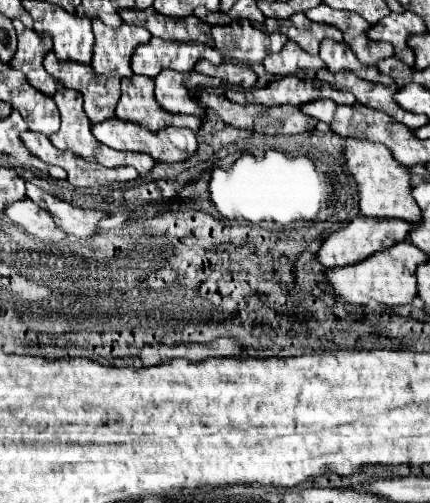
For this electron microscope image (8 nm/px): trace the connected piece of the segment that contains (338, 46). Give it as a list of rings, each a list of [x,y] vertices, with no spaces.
[[[324,39],[321,42],[319,56],[326,64],[326,68],[333,73],[345,70],[355,73],[353,67],[359,63],[355,53],[349,49],[349,45],[344,41],[334,41],[333,39]]]

